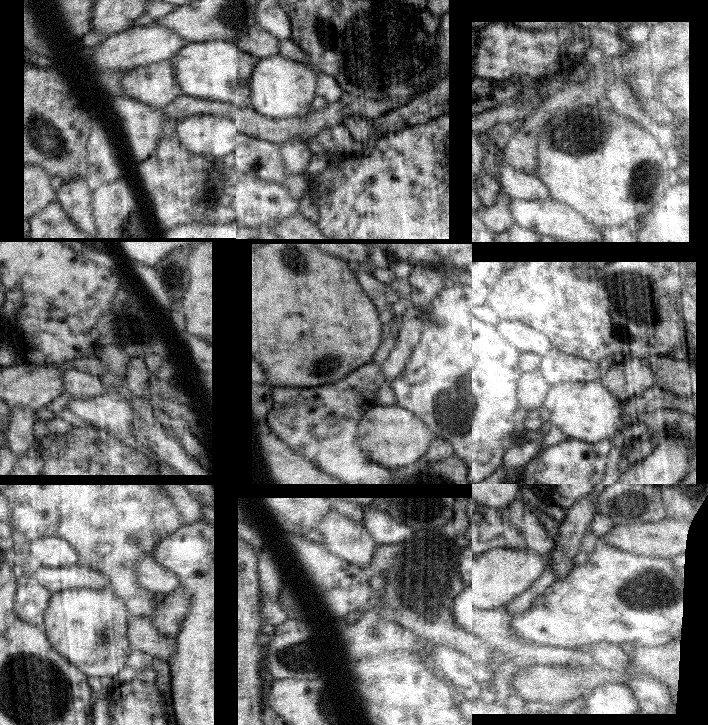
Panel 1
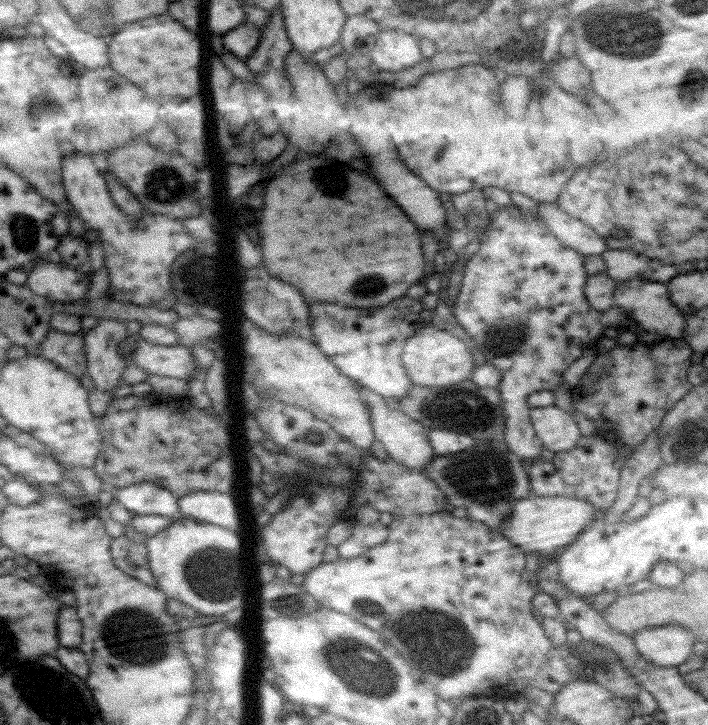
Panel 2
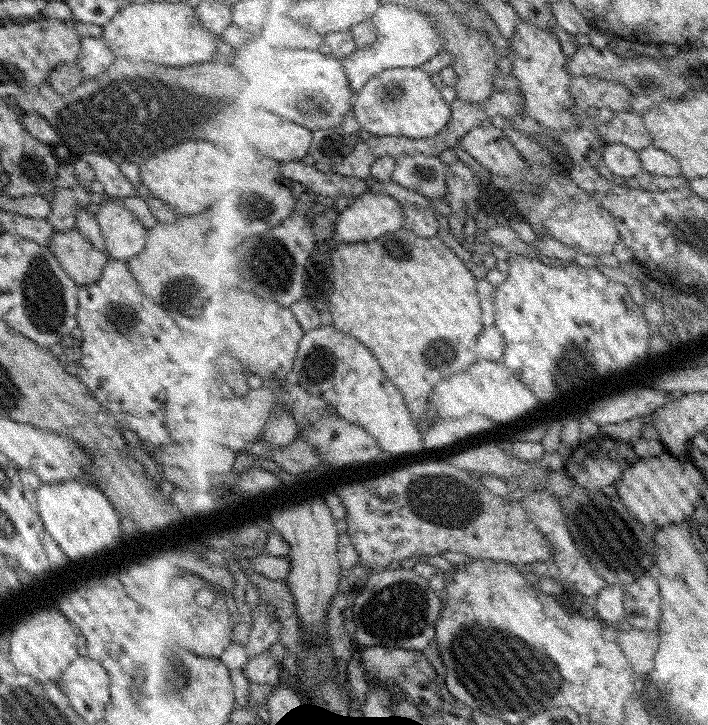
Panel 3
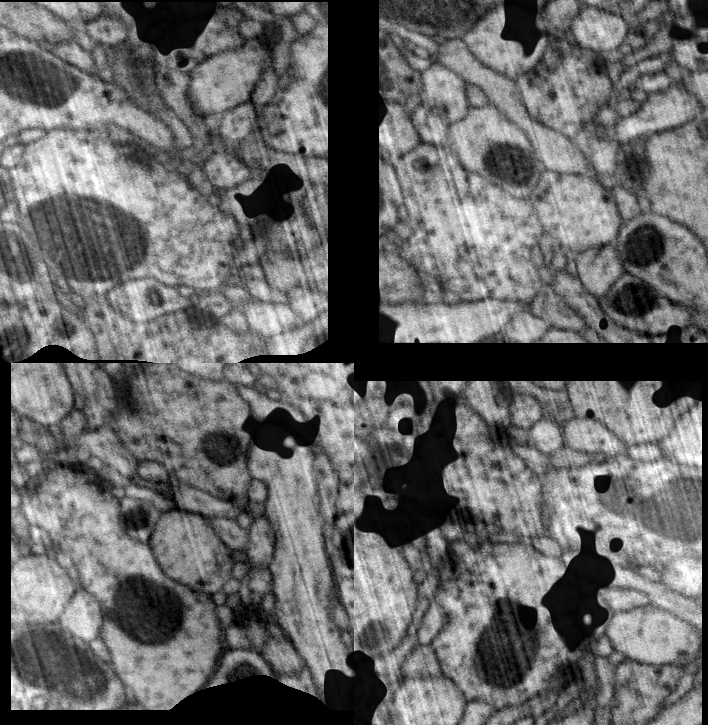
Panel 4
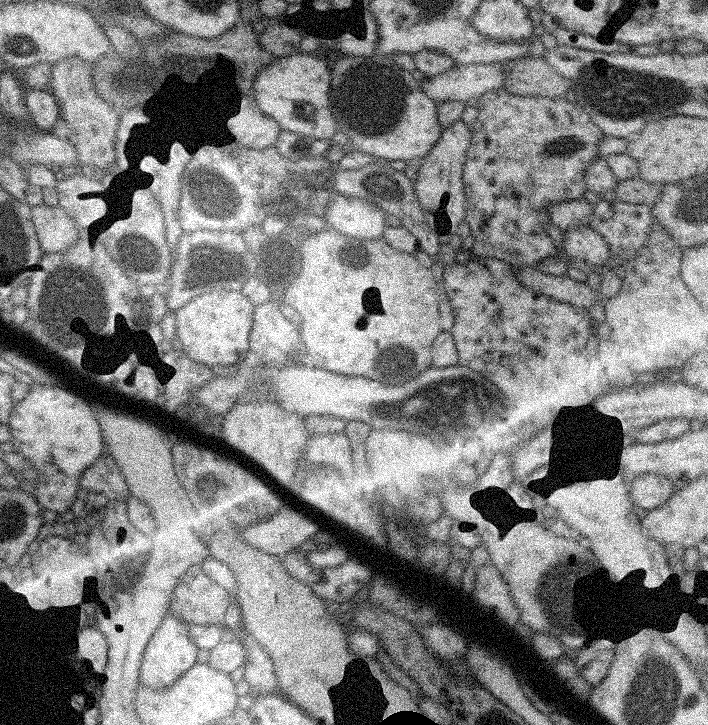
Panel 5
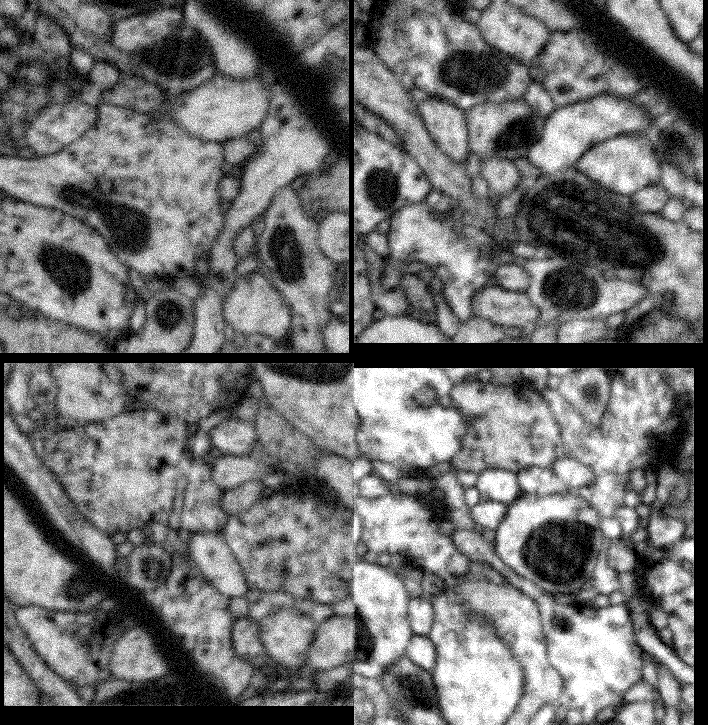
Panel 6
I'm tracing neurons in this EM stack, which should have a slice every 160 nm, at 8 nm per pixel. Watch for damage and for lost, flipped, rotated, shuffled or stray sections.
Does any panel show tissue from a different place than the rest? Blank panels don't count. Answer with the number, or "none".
none

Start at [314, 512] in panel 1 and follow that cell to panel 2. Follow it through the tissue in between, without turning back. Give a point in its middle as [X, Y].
[288, 368]

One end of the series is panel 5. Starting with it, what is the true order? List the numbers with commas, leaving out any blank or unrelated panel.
5, 3, 4, 1, 2, 6

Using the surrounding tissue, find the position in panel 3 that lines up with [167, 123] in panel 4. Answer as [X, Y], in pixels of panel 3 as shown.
[577, 553]

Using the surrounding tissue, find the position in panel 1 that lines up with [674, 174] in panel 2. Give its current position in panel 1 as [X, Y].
[600, 270]

